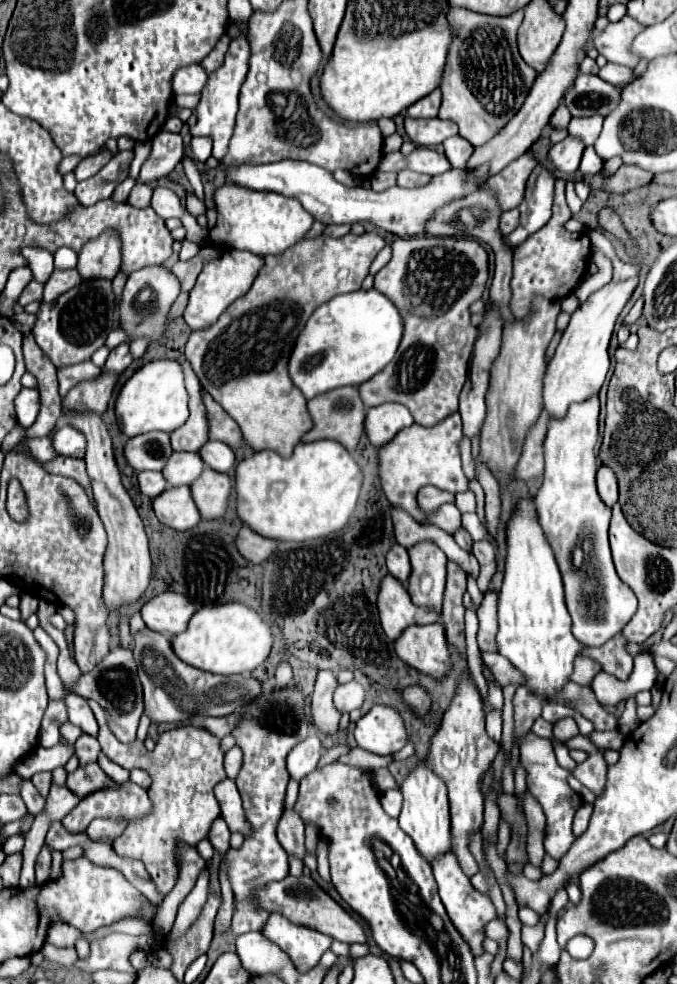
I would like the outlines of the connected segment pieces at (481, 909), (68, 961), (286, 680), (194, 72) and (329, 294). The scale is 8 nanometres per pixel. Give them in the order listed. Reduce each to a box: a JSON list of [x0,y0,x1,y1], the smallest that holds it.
[[433,853,497,957],[40,942,78,966],[275,661,293,689],[173,65,207,95],[185,233,385,457]]

